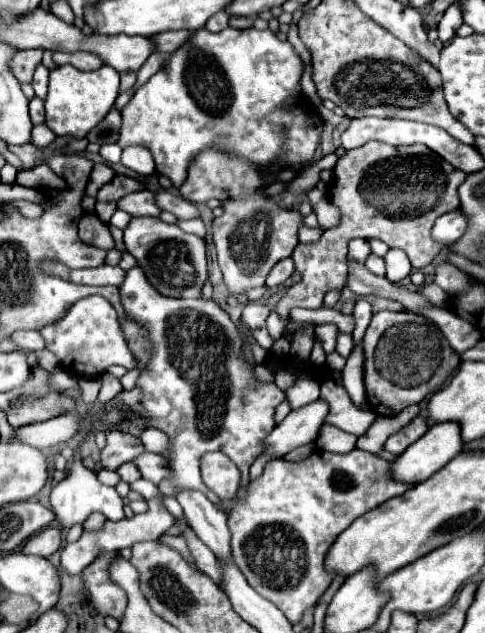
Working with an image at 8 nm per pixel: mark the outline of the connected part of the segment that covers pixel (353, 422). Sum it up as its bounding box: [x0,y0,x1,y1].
[320,368,376,436]

